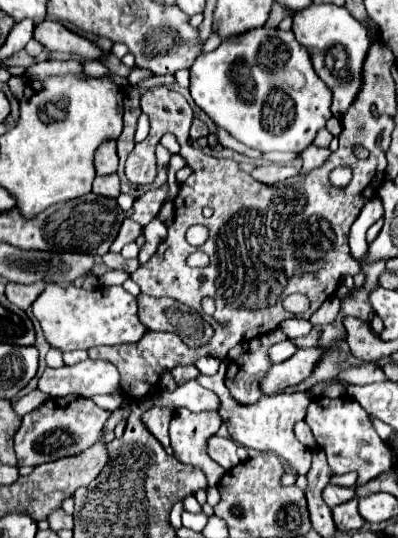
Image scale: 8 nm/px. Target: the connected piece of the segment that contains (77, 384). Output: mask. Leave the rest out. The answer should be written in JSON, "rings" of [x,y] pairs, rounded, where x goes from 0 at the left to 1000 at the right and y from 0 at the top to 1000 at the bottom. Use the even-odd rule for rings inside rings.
{"rings":[[[214,669],[198,680],[118,684],[93,719],[131,740],[166,736],[173,729],[204,736],[304,732],[294,684],[254,669]]]}

